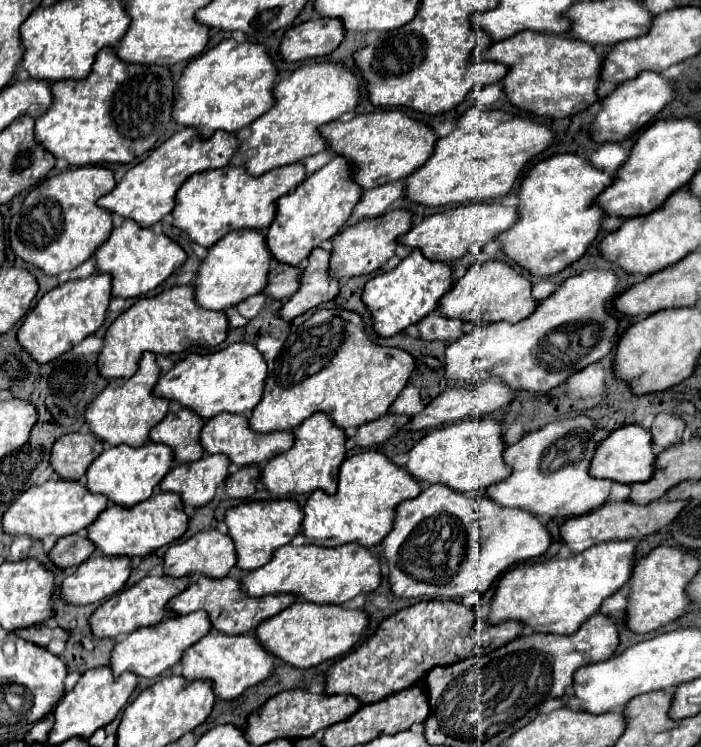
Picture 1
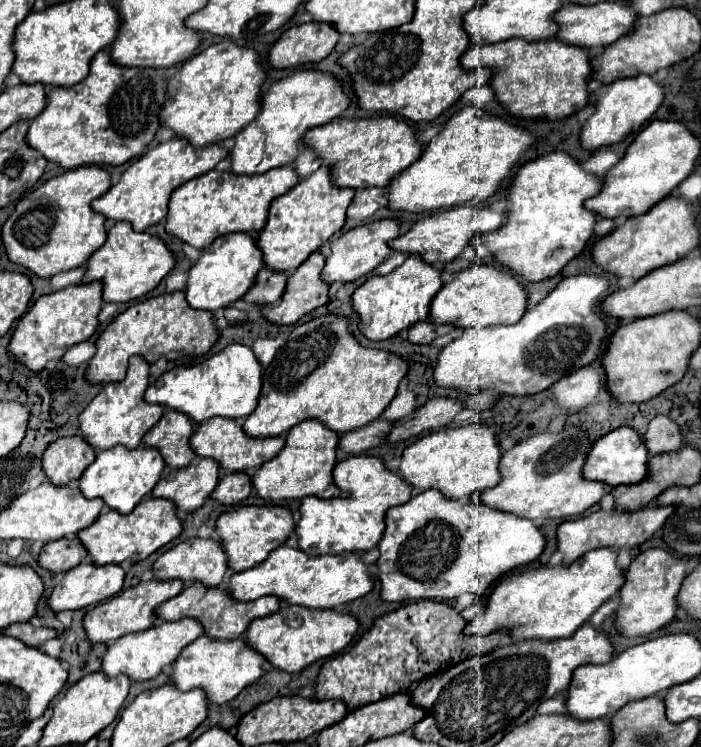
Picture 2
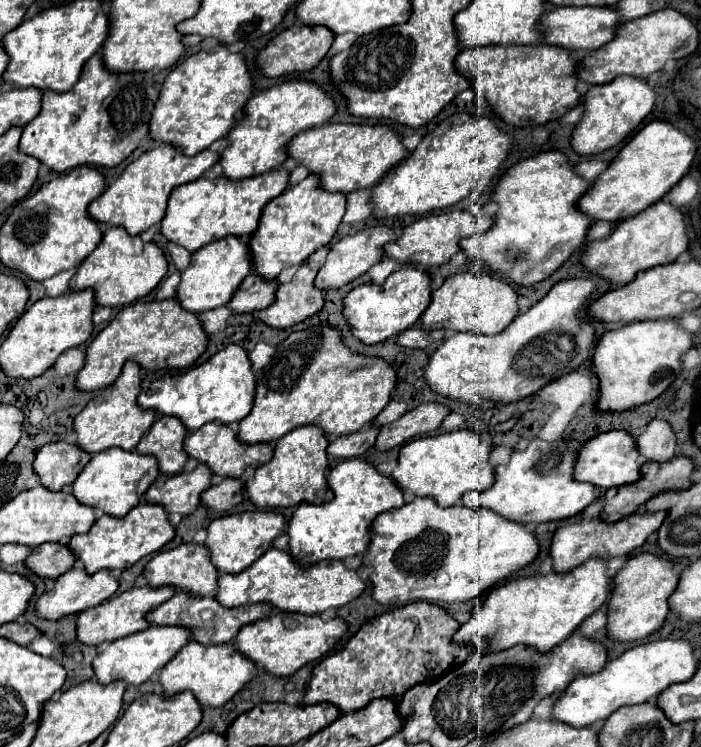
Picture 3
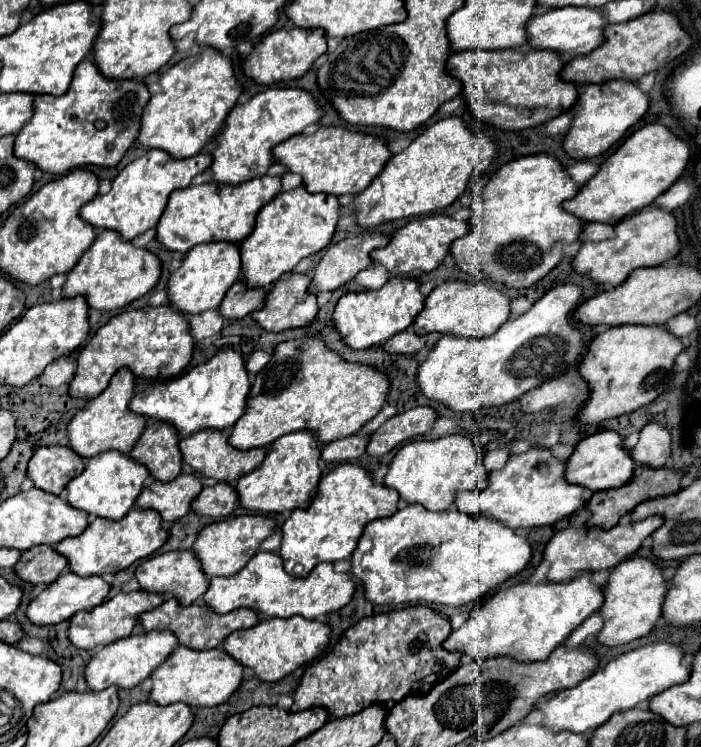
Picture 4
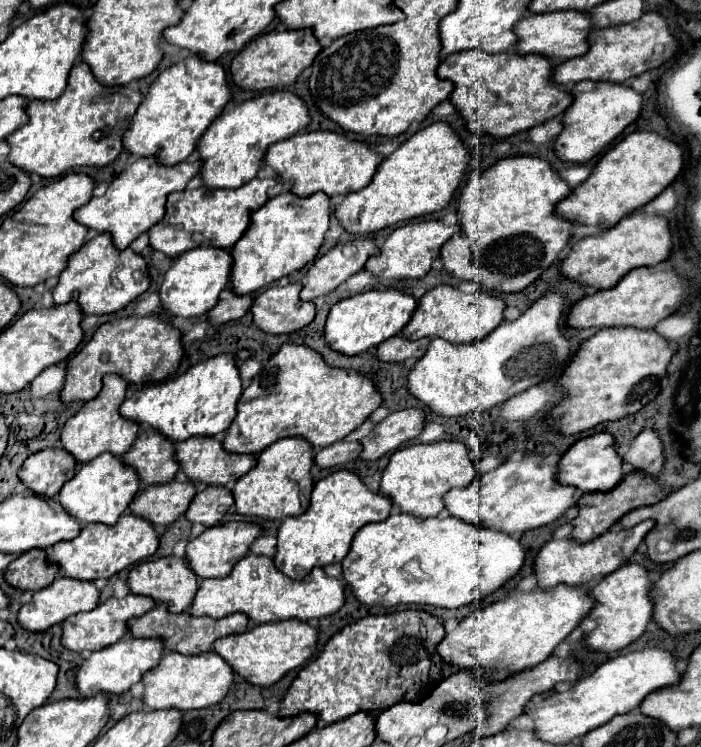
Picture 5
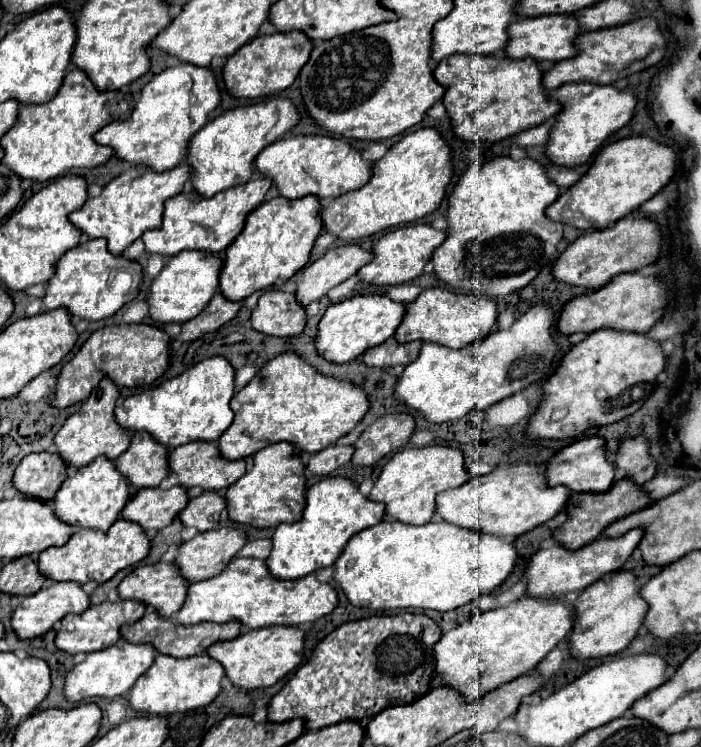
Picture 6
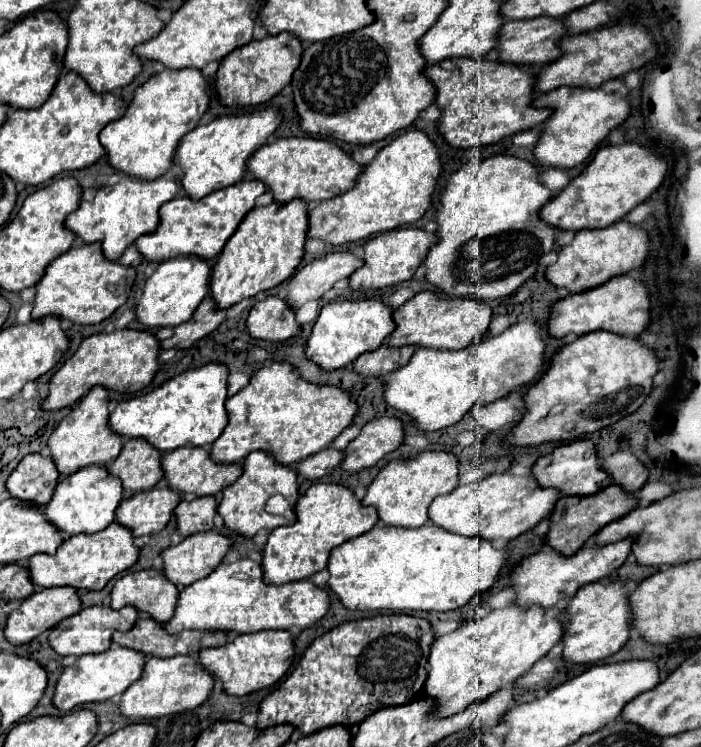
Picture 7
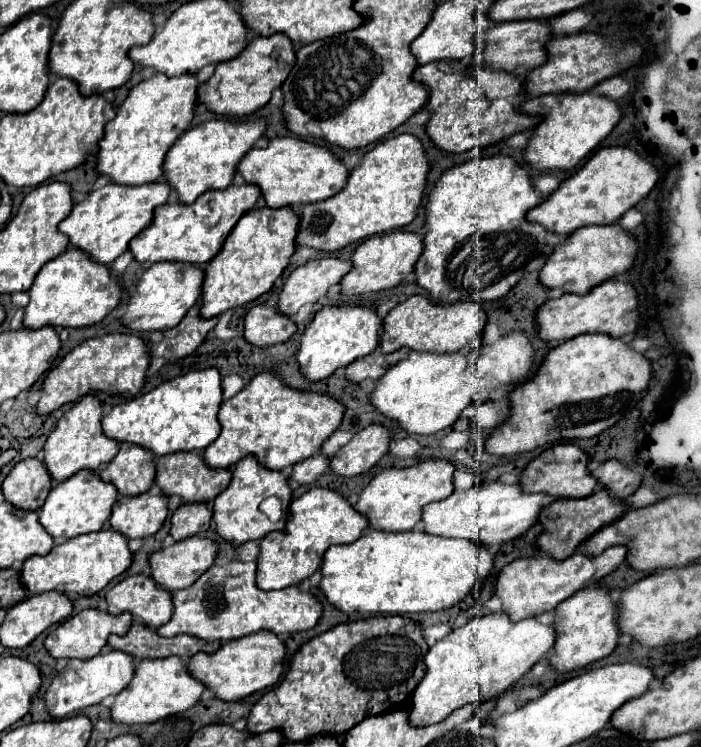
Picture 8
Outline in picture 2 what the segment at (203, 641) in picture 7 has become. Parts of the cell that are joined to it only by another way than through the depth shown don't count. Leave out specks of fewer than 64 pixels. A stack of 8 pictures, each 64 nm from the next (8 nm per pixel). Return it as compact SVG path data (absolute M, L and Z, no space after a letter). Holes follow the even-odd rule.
M192 582L188 584L178 596L166 600L158 610L158 618L164 620L180 620L180 618L196 618L204 624L204 634L212 636L212 638L220 638L220 640L234 640L234 638L242 638L244 632L248 630L250 622L256 618L264 618L270 616L274 612L280 610L282 600L276 596L264 596L260 600L252 600L252 602L238 602L232 600L232 596L228 596L228 588L206 588L204 584Z

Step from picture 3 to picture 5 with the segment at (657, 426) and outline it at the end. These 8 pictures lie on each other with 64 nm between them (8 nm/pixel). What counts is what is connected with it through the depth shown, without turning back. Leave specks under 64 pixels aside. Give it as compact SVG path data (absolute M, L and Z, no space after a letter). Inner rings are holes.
M654 428L642 430L630 450L622 456L626 464L642 470L644 474L656 476L664 466L664 446L660 434Z

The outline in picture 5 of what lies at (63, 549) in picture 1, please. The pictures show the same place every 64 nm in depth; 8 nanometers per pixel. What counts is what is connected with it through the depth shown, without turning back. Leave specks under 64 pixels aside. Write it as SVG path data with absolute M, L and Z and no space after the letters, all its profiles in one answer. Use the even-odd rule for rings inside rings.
M44 548L28 550L20 554L6 570L6 580L22 590L42 590L52 584L60 568L48 564L48 552Z

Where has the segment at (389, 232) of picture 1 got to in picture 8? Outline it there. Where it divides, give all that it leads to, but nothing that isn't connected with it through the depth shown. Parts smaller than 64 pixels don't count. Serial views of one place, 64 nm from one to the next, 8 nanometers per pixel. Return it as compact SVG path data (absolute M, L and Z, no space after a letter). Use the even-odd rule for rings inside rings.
M328 256L322 260L312 260L298 266L280 292L278 310L286 316L294 316L302 304L316 302L322 298L330 286L338 284L352 270L352 260L342 260Z

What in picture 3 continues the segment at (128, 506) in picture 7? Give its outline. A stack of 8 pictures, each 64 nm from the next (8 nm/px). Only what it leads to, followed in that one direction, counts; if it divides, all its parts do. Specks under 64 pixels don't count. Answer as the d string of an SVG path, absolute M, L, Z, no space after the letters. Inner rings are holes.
M198 464L192 472L180 472L176 476L160 474L156 484L144 494L146 502L162 504L168 514L188 516L200 508L200 496L212 486L212 474L204 464Z

